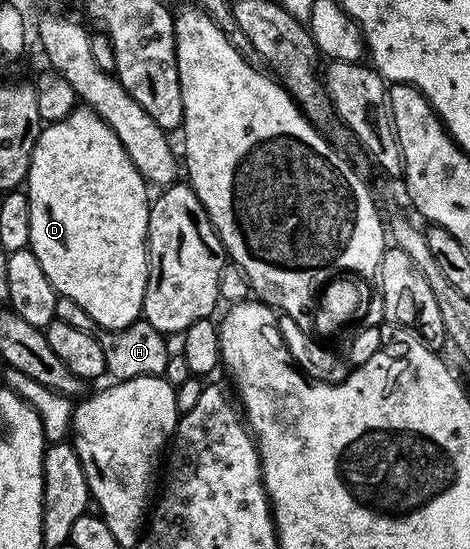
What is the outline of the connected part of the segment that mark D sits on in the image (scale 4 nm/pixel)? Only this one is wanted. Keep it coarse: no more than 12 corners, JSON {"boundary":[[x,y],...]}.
{"boundary":[[87,106],[47,123],[28,244],[104,332],[141,321],[149,183]]}

